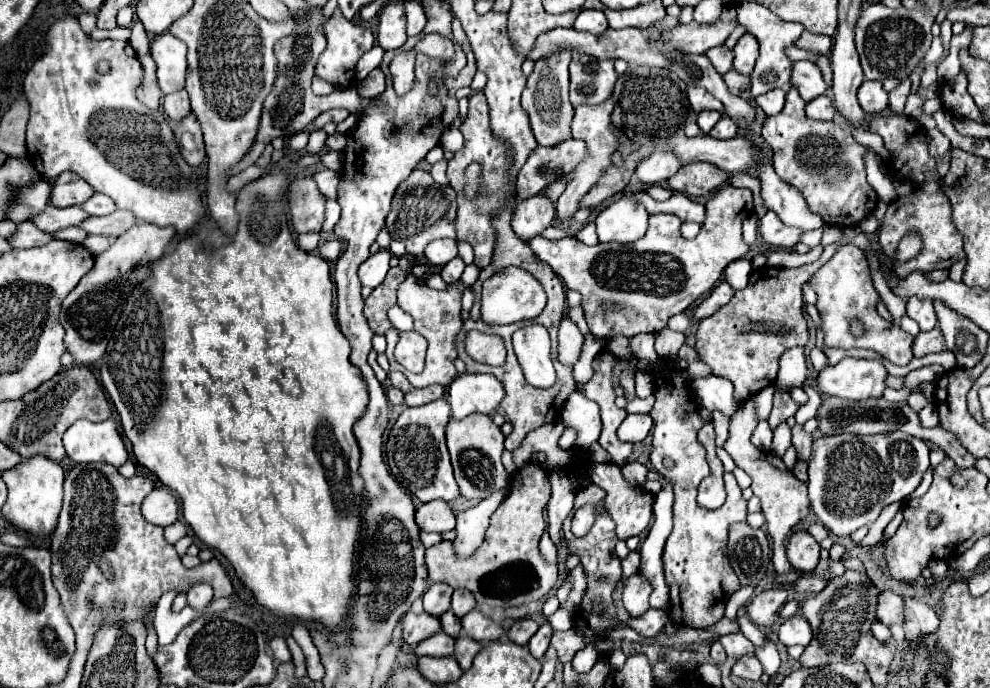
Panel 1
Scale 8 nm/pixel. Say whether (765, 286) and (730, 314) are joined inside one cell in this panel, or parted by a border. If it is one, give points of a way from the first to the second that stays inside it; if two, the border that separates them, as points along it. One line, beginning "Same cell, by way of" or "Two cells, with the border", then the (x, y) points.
Same cell, by way of (731, 315)

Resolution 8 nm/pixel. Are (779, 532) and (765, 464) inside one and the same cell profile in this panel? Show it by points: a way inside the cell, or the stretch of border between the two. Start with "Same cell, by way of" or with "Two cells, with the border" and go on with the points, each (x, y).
Same cell, by way of (773, 511)

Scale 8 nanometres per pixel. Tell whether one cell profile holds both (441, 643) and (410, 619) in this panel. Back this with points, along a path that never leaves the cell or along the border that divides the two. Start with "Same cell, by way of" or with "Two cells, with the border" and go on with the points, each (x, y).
Two cells, with the border (416, 647), (418, 644), (420, 644), (420, 642), (430, 639), (432, 636), (434, 636), (434, 634), (437, 634), (442, 629)

